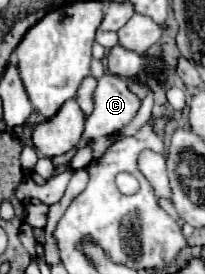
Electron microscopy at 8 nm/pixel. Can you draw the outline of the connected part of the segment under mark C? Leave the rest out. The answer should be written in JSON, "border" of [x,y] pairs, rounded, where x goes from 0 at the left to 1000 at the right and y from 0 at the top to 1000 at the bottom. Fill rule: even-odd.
{"border":[[[507,270],[478,292],[478,321],[459,336],[459,409],[420,438],[410,489],[371,540],[400,540],[439,511],[478,511],[585,474],[595,460],[624,460],[663,431],[683,387],[693,365],[624,321],[605,285]]]}

